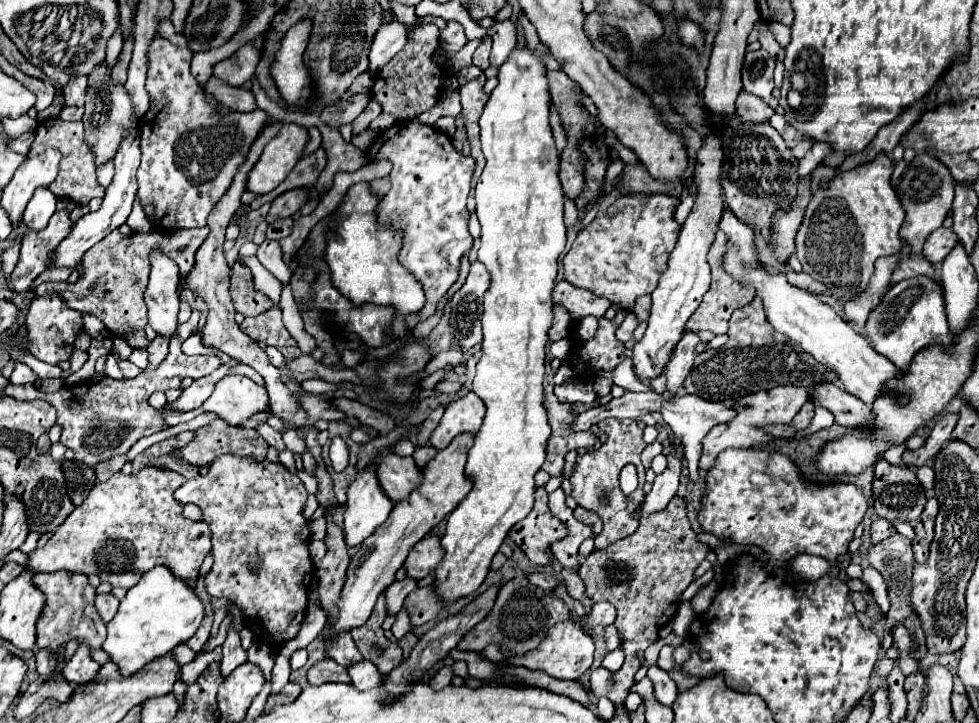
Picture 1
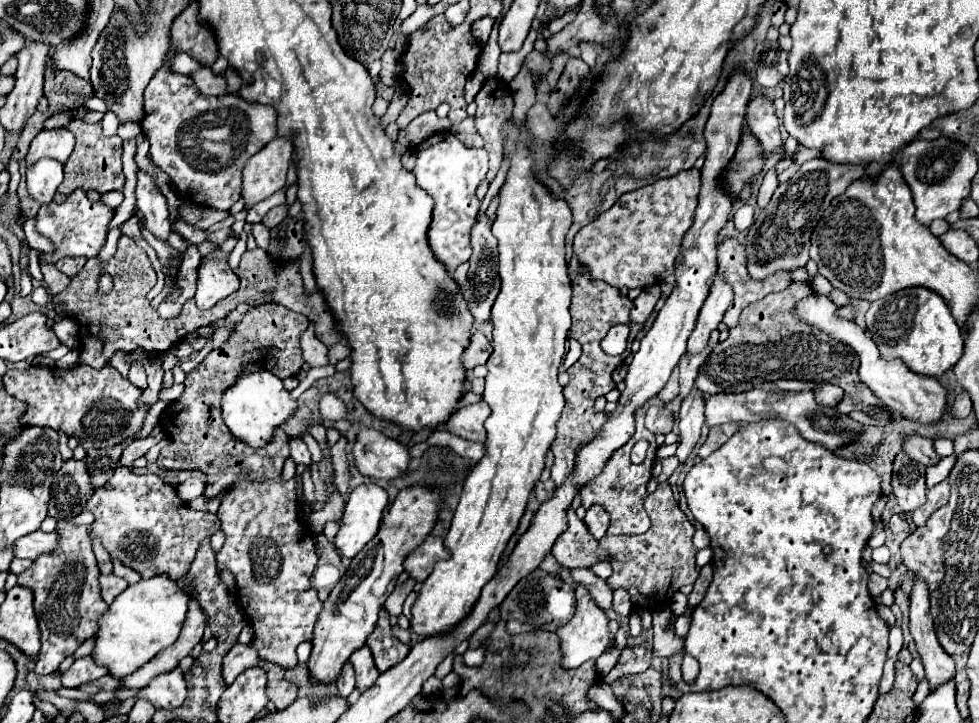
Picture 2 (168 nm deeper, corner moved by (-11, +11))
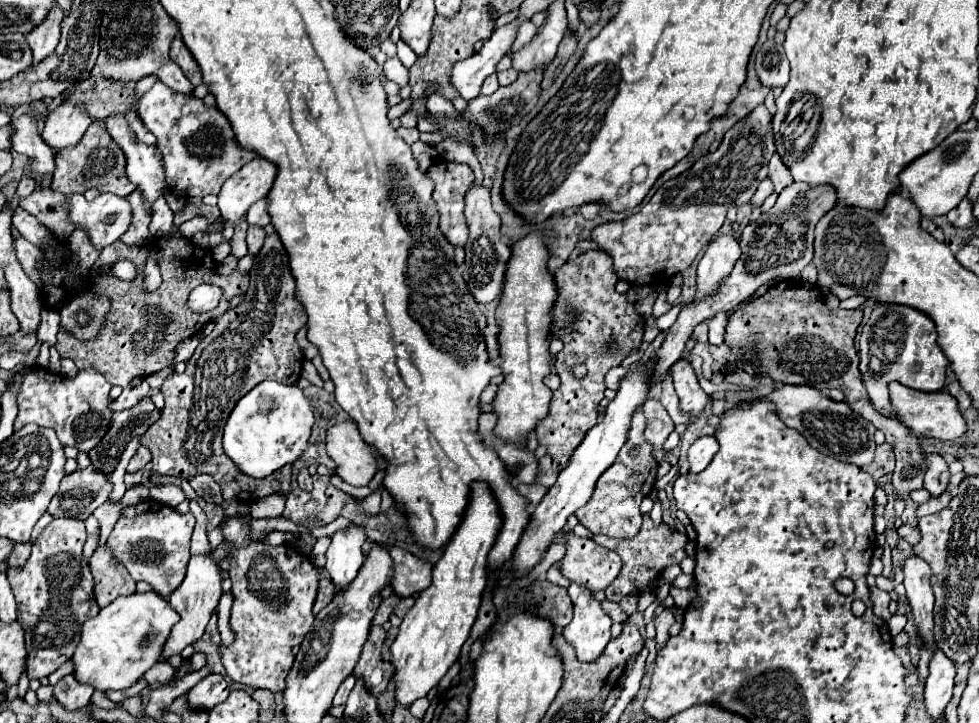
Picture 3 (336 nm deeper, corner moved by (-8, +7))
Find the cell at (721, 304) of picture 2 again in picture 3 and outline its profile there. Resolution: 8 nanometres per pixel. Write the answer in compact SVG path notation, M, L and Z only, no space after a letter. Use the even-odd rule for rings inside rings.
M719 235L707 245L705 255L697 265L697 293L695 299L707 297L707 293L715 293L721 277L733 269L739 257L739 243L733 235Z

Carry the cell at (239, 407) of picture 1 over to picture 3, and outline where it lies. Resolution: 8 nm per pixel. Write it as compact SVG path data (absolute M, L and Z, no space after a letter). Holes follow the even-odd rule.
M263 381L253 387L231 411L223 433L223 449L243 475L263 479L285 465L293 465L305 453L311 427L311 403L297 385Z

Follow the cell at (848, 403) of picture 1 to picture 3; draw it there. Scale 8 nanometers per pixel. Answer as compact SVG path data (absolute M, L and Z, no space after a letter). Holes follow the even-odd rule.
M927 453L927 473L925 473L925 489L931 493L931 497L939 497L945 493L949 485L949 465L941 455Z

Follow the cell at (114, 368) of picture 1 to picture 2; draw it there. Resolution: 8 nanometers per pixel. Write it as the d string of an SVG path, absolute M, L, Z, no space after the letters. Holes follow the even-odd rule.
M132 363L132 365L130 365L128 379L130 379L132 383L140 385L140 389L146 389L146 373L144 373L144 367L142 367L142 365L136 365L136 363Z

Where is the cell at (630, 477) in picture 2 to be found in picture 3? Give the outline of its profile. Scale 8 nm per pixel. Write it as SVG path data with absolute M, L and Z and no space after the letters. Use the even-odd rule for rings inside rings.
M637 409L631 417L631 433L629 433L625 445L621 447L617 461L599 477L591 501L585 507L575 511L575 517L579 519L579 523L585 525L595 535L603 533L609 537L625 539L625 537L637 535L641 529L643 515L639 511L639 505L653 491L653 487L655 487L653 483L657 479L657 467L659 467L651 455L653 447L651 447L651 443L645 441L643 431L645 431L645 415L641 409ZM633 447L639 447L639 453L635 457L631 457Z

